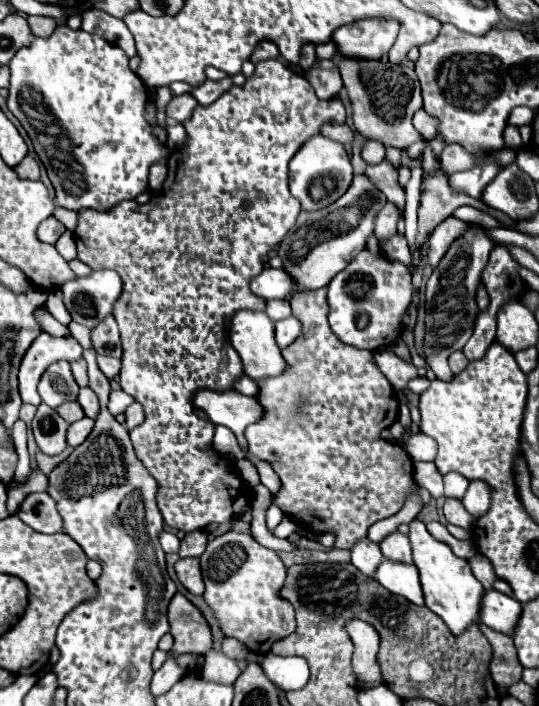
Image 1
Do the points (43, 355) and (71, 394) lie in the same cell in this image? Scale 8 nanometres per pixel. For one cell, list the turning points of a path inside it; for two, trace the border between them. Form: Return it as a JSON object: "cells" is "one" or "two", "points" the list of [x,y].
{"cells":"two","points":[[42,403],[42,398],[39,396],[38,385],[41,376],[45,373],[45,370],[53,362],[56,362],[57,360],[66,360],[70,363]]}

